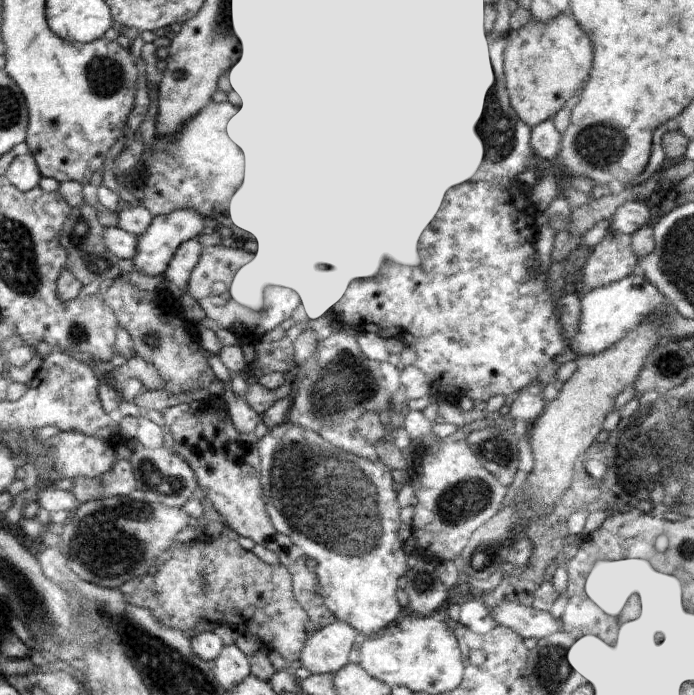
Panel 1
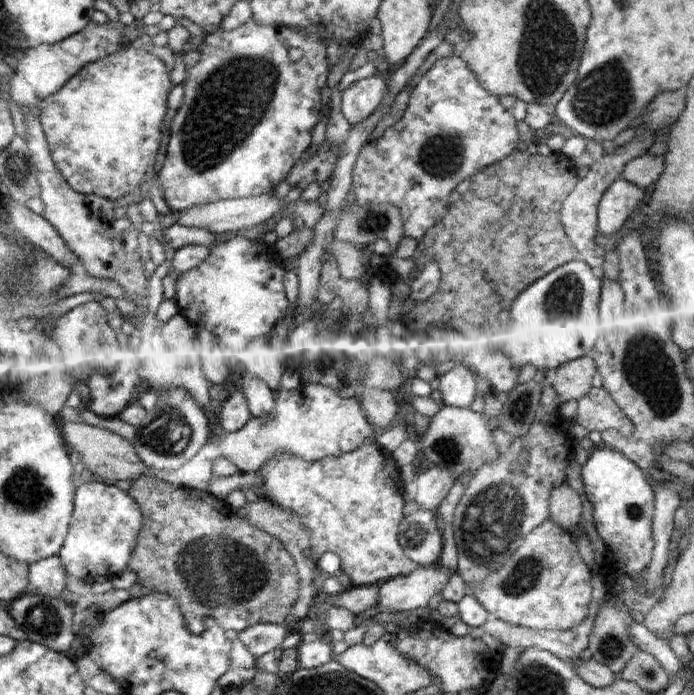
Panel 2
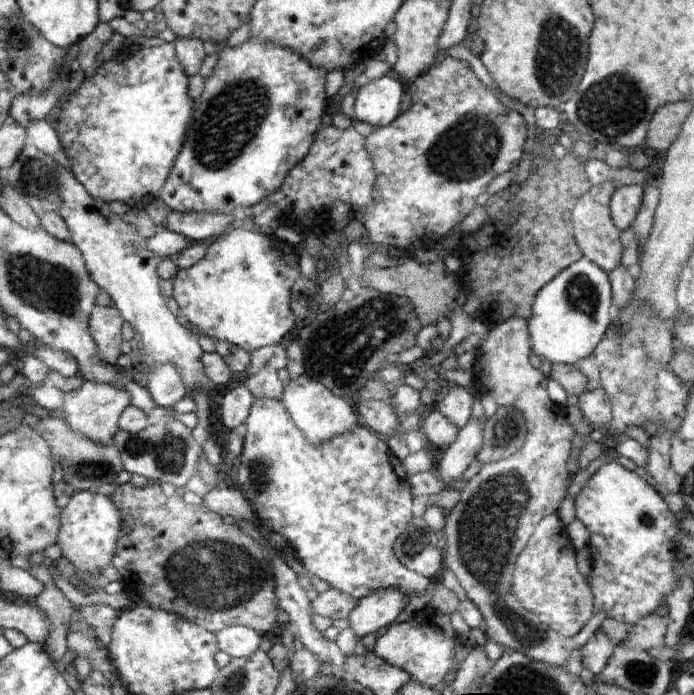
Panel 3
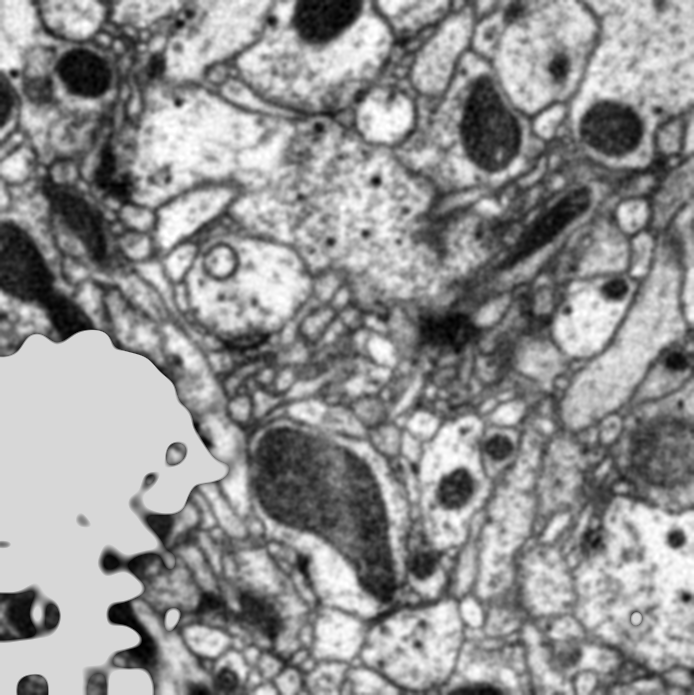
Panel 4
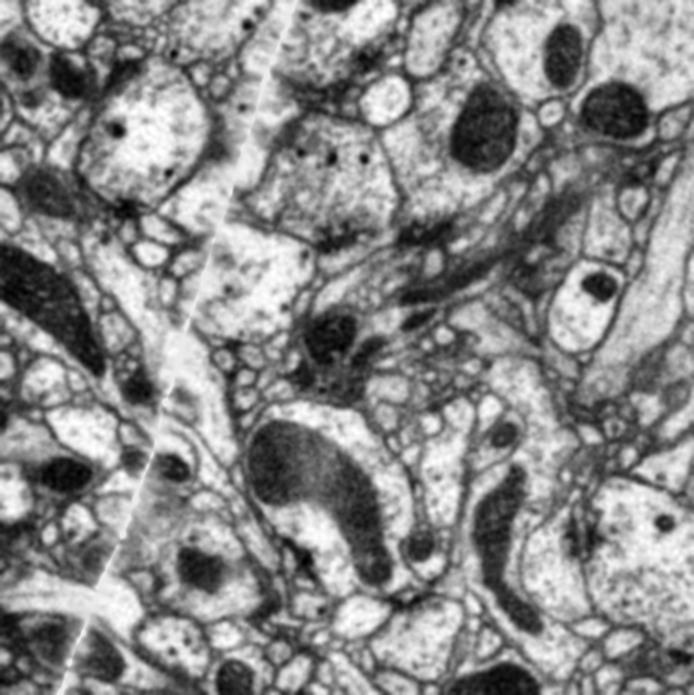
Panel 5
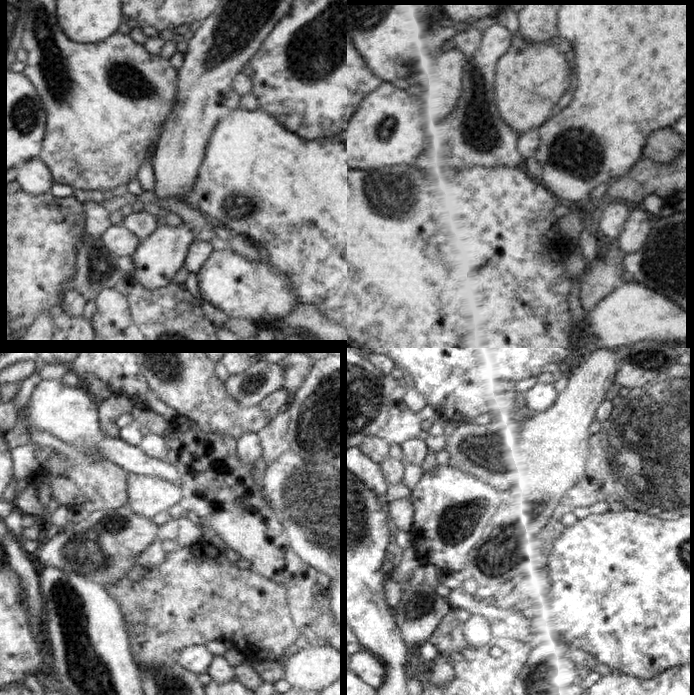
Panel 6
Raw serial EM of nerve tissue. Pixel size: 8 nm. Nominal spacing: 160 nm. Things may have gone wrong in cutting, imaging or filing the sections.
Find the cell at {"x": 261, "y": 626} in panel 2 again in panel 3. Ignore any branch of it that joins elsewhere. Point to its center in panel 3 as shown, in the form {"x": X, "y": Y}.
{"x": 237, "y": 641}

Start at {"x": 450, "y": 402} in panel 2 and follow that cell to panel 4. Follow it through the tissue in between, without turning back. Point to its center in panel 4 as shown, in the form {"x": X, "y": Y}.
{"x": 453, "y": 486}

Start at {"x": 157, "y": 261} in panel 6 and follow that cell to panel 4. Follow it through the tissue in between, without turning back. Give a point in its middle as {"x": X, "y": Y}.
{"x": 178, "y": 221}

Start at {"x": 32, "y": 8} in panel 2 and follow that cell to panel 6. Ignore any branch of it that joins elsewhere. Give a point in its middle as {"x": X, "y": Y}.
{"x": 90, "y": 12}

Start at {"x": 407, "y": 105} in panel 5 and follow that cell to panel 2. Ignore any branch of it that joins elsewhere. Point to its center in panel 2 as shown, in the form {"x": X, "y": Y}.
{"x": 362, "y": 100}

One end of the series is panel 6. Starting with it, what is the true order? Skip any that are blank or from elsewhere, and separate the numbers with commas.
6, 1, 4, 5, 3, 2

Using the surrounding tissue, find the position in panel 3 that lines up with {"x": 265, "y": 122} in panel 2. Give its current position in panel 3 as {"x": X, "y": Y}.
{"x": 270, "y": 121}

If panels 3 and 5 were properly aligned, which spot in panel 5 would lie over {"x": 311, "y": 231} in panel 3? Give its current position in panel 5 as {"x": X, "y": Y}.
{"x": 313, "y": 224}

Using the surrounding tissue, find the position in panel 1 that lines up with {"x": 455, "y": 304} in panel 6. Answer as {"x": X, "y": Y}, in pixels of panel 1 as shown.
{"x": 461, "y": 292}

